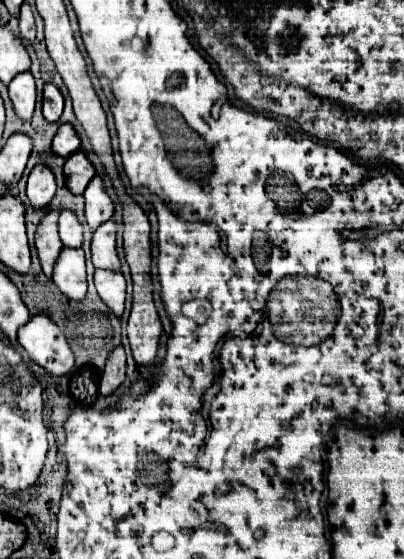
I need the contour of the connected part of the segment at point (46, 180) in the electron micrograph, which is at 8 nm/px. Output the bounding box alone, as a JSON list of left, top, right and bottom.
[26,165,56,209]

